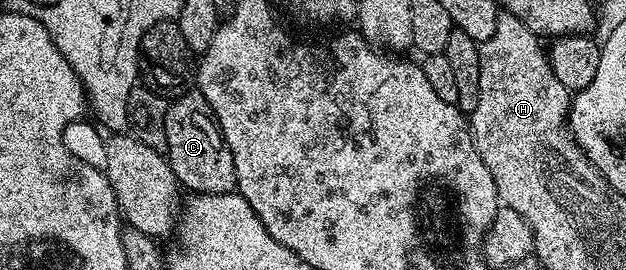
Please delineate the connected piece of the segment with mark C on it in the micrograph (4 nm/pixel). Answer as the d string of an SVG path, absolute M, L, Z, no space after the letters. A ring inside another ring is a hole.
M189 89L177 94L169 102L166 113L166 145L168 146L166 152L168 164L181 188L190 187L191 192L200 195L224 195L235 188L236 166L232 151L226 145L224 134L220 131L220 124L216 122L216 116L212 113L212 107L199 90Z

